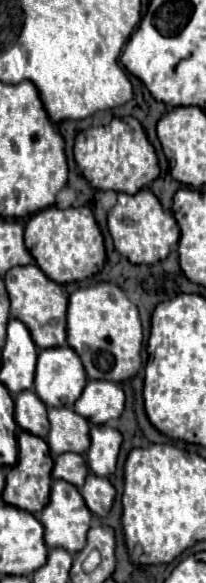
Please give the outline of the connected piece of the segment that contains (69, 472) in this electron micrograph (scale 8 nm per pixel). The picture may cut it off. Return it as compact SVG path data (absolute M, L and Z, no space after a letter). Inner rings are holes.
M67 452L67 454L59 454L55 458L55 466L53 466L53 472L51 476L55 480L65 480L77 488L83 486L83 478L89 474L89 468L87 468L87 462L81 454L73 454L73 452Z

